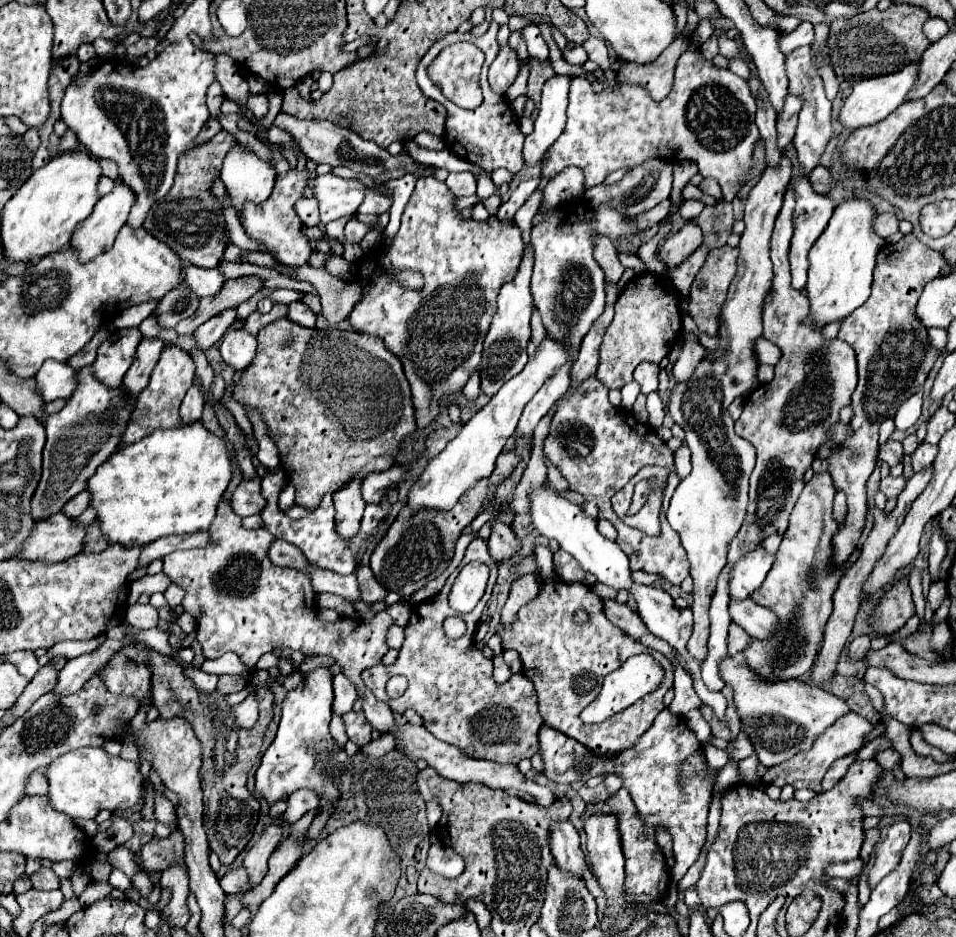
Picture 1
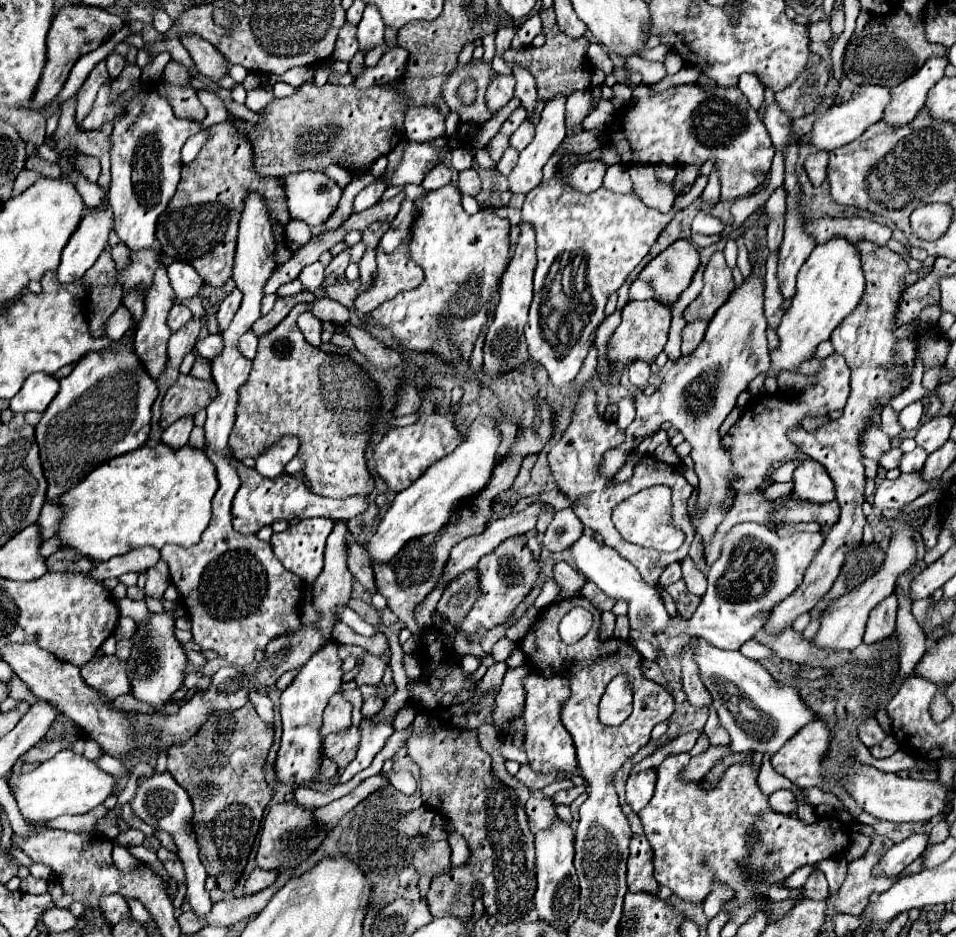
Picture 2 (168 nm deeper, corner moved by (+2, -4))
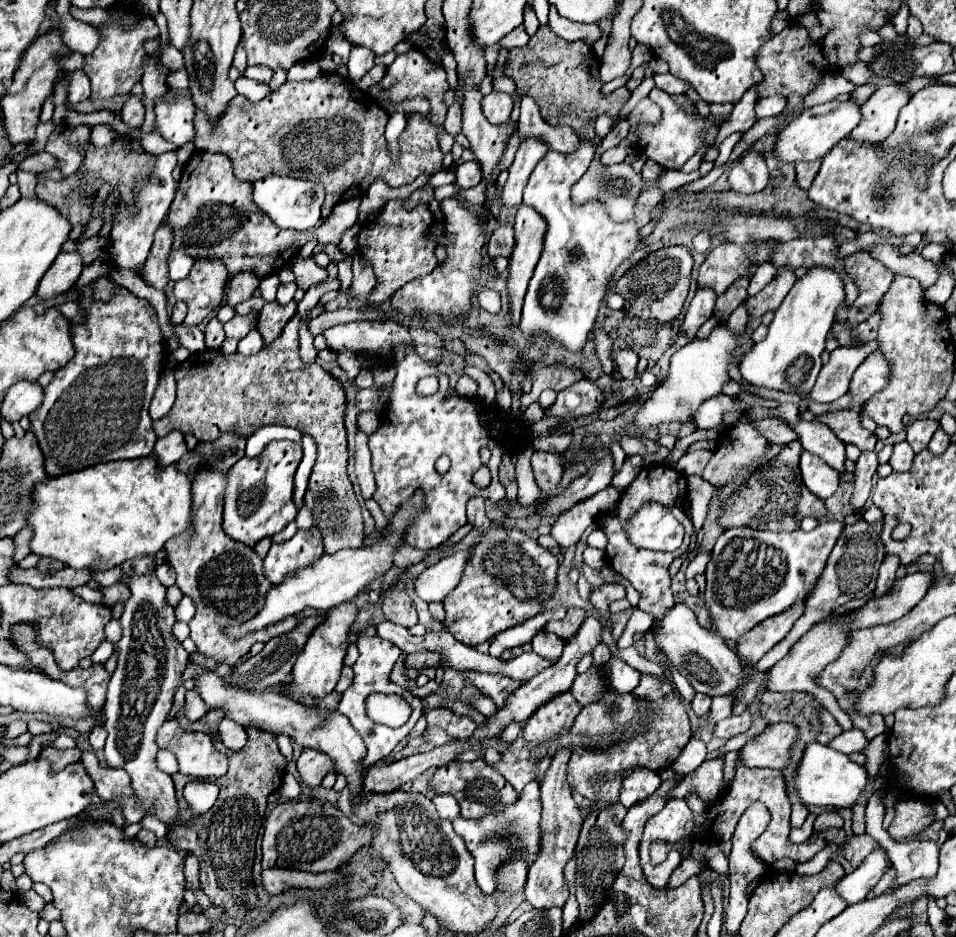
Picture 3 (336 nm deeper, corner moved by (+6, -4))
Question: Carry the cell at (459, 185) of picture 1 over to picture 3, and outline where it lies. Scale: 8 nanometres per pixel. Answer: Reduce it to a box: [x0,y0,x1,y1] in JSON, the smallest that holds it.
[456,161,482,189]

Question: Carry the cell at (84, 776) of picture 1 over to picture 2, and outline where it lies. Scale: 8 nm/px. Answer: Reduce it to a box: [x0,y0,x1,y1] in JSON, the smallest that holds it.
[10,751,118,821]

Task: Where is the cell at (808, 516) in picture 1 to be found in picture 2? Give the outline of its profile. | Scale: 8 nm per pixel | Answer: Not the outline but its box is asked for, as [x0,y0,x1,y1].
[792,459,834,503]

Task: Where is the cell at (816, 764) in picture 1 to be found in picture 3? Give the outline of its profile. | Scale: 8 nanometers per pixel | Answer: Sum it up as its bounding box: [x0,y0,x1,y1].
[740,723,796,769]

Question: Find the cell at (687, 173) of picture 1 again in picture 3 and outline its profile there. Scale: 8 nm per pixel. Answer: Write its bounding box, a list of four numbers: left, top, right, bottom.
[714,85,758,147]

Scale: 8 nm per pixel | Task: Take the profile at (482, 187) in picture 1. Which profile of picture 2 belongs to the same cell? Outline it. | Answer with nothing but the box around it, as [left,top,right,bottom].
[451,147,473,171]

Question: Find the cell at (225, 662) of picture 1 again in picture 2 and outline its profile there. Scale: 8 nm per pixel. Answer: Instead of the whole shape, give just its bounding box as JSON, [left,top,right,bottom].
[250,689,274,723]

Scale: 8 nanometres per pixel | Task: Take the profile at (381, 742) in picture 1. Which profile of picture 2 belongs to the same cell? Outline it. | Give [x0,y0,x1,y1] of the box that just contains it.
[386,771,417,795]

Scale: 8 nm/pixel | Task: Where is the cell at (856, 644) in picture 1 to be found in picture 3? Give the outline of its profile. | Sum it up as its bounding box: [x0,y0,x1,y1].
[876,555,900,597]

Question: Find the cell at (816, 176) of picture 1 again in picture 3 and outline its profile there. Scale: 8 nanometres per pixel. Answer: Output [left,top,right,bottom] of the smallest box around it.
[796,159,820,189]

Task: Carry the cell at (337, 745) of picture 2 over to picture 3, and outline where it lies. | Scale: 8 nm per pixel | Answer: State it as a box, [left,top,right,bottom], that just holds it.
[296,749,334,787]

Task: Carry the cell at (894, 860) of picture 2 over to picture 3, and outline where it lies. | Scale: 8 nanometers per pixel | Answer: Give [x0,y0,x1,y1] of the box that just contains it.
[836,849,892,905]

